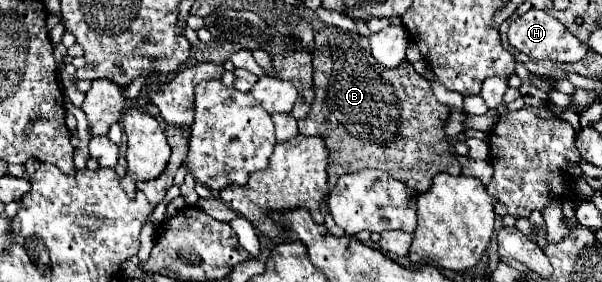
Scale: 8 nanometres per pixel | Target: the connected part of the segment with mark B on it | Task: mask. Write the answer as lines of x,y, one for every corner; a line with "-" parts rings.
326,26
316,34
316,52
312,54
314,66
314,102
306,118
298,120
300,134
304,136
320,136
324,146
328,148
328,180
334,186
342,174
350,174
364,168
378,168
388,172
392,178
404,182
410,188
420,192
428,190
432,178
440,172
446,174
460,174
460,164
456,156
450,152
450,142
444,134
444,124
448,120
450,108
440,104
428,80
420,76
412,64
402,62
394,70
384,70
372,54
368,40
360,34
350,34
336,26

